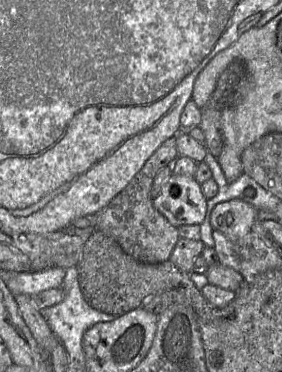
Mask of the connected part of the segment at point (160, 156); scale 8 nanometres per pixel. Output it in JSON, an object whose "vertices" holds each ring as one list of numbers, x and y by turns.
{"vertices":[[176,137,166,140,146,161,128,185,97,213,95,229,113,238,123,251,137,261,158,264,170,260,179,239,178,228,158,212,153,205,151,188,157,173,172,166,178,158]]}

